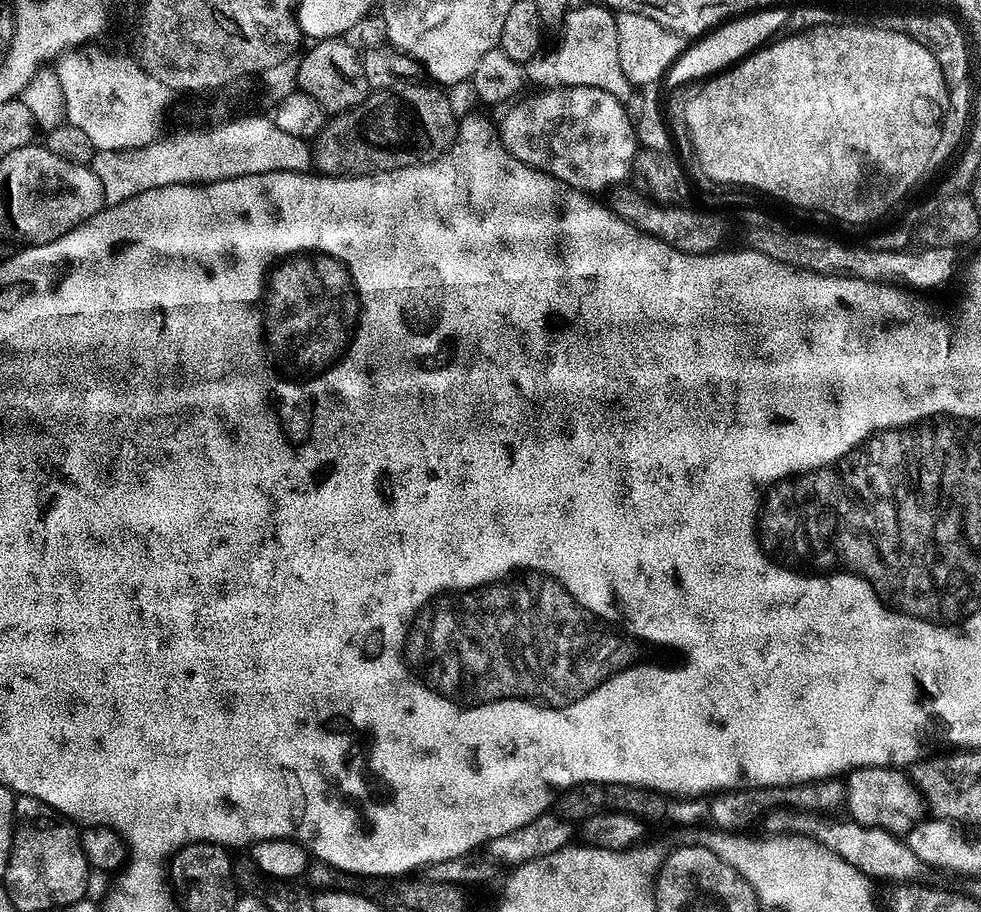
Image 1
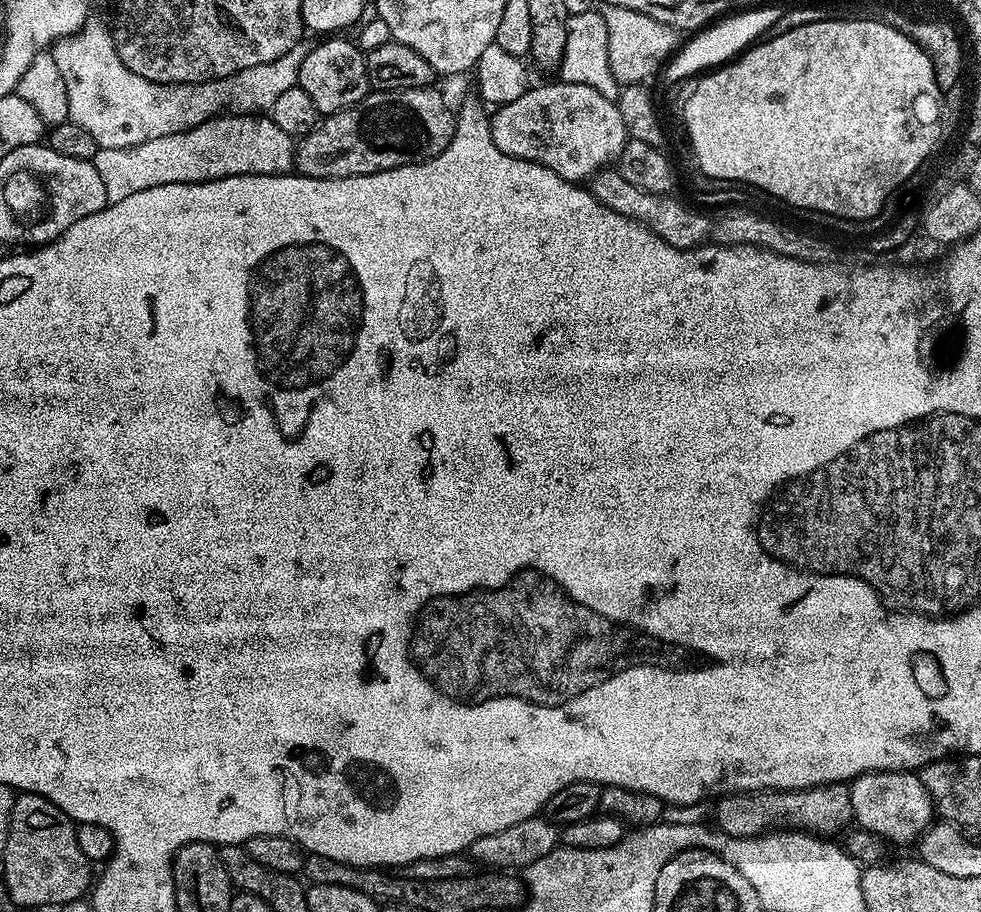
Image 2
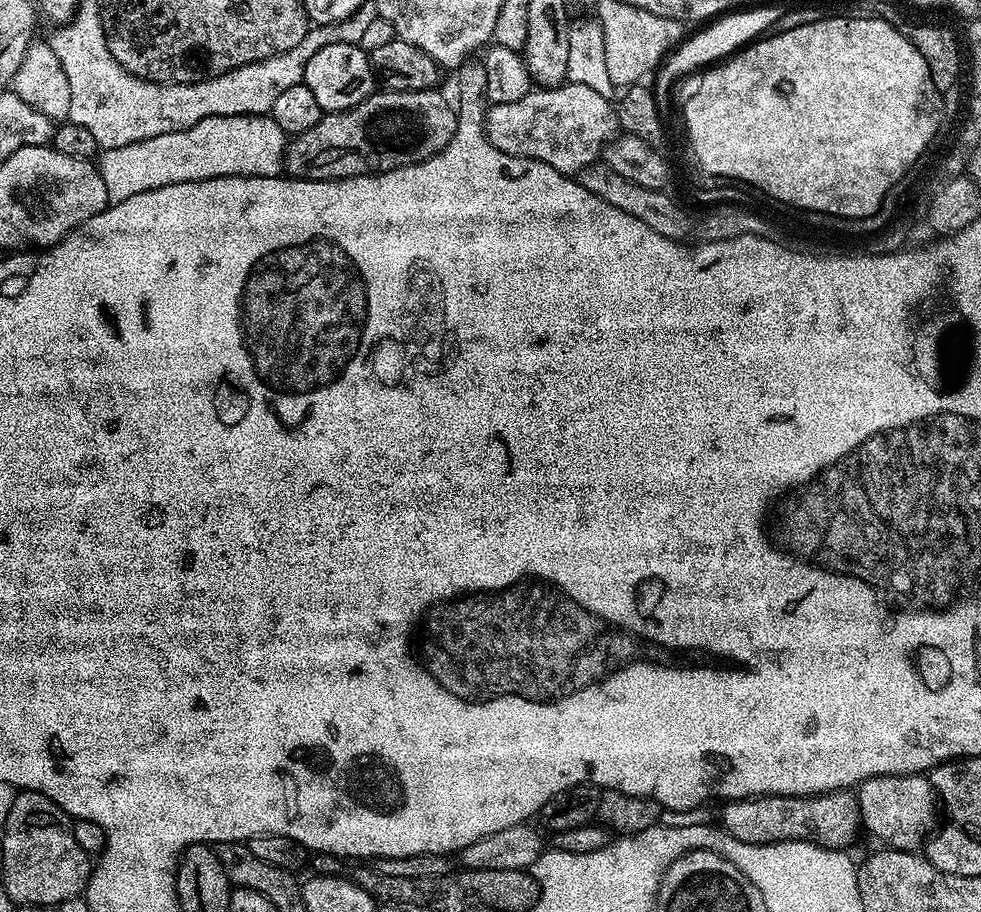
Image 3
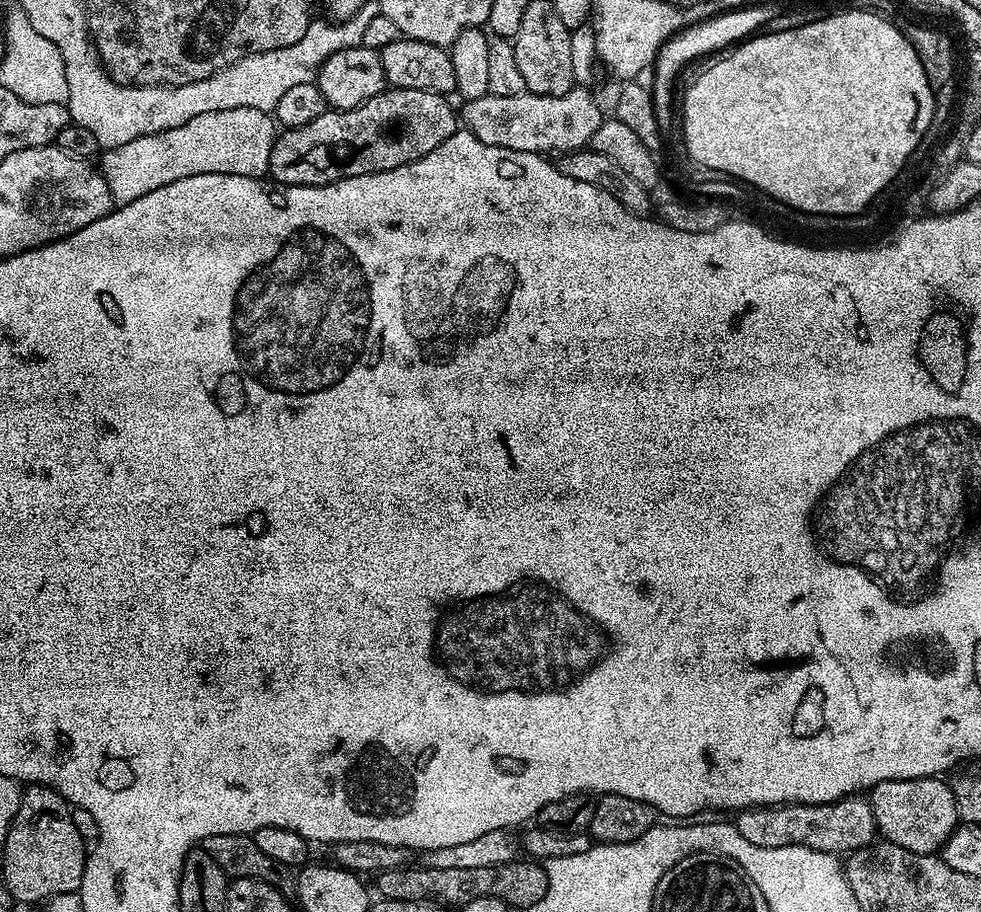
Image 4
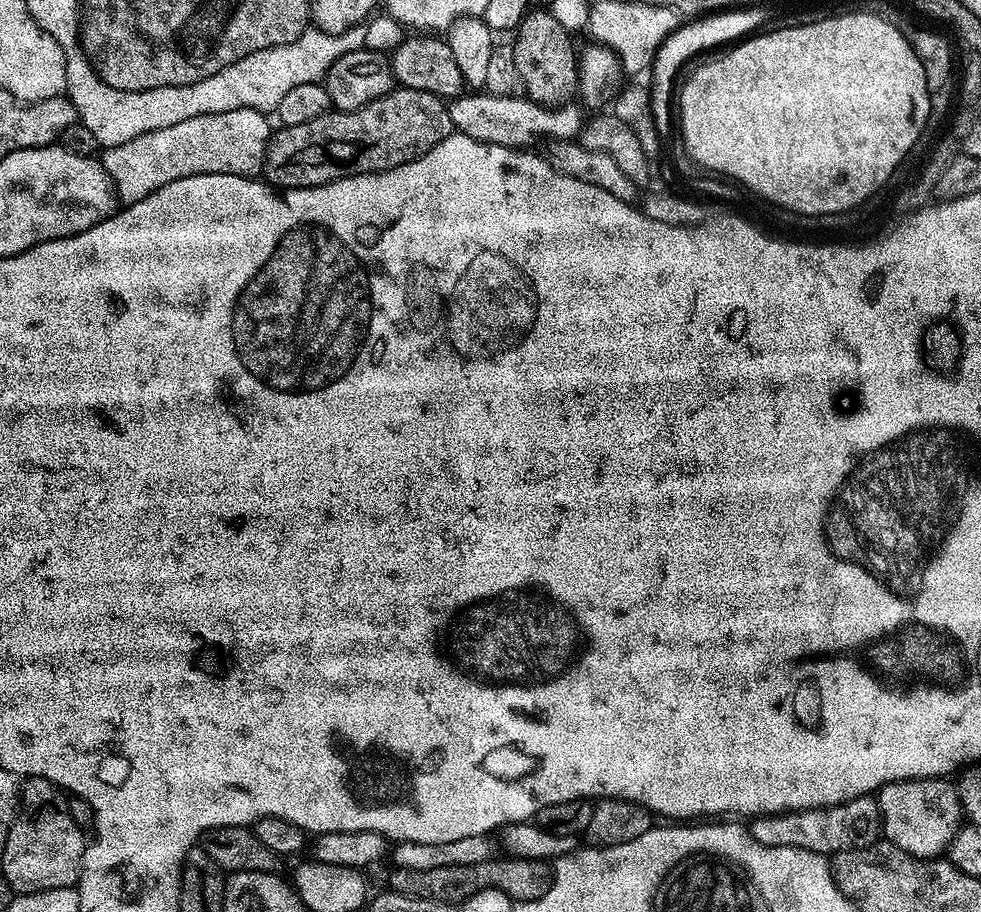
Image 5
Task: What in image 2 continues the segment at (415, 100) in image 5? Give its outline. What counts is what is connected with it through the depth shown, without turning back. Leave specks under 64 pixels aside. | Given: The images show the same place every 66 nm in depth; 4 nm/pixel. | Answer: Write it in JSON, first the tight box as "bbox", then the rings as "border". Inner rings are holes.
{"bbox":[294,86,457,180],"border":[[[429,86],[427,88],[372,90],[369,91],[368,95],[365,96],[355,108],[345,108],[343,112],[334,112],[325,115],[323,119],[317,123],[316,127],[299,141],[294,161],[295,171],[302,176],[313,176],[314,178],[322,178],[323,180],[337,180],[338,178],[346,178],[347,176],[365,176],[366,174],[374,174],[375,172],[385,172],[391,168],[406,166],[407,164],[421,164],[423,160],[431,160],[432,157],[442,154],[442,150],[446,150],[446,146],[450,146],[450,142],[456,133],[457,113],[454,111],[454,108],[451,108],[451,106],[444,101],[443,94],[435,92],[434,89],[435,87]]]}

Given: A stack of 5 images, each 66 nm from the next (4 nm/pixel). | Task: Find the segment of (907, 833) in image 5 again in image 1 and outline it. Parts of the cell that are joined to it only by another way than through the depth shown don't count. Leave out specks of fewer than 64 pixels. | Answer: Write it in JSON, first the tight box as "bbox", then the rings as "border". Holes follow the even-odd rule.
{"bbox":[846,768,926,834],"border":[[[854,768],[846,776],[846,809],[862,826],[906,834],[926,816],[926,805],[907,771],[890,768]]]}

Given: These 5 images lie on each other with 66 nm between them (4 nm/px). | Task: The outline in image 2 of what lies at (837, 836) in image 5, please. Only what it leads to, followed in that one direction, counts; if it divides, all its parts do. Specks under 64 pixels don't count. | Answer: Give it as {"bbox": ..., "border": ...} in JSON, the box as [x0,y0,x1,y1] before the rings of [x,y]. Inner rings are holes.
{"bbox":[715,783,853,838],"border":[[[847,783],[820,784],[816,788],[791,790],[765,790],[763,792],[738,792],[724,794],[716,804],[715,827],[734,838],[755,838],[771,833],[783,826],[788,830],[803,830],[832,838],[835,832],[853,823],[851,787]]]}

